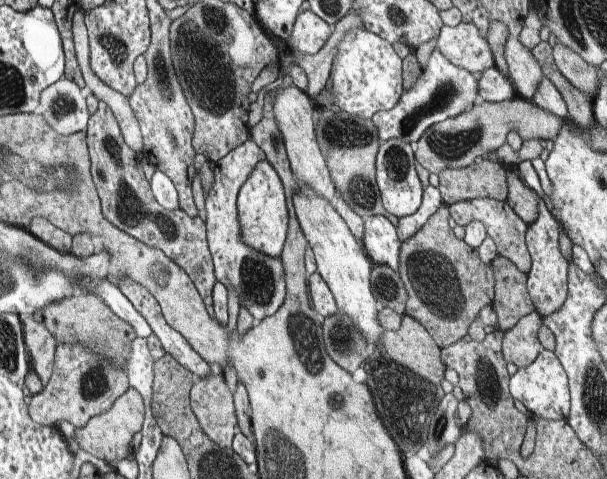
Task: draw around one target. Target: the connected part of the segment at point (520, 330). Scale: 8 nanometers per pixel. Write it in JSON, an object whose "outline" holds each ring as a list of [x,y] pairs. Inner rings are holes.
{"outline":[[[536,310],[525,315],[506,333],[504,357],[517,367],[528,367],[536,361],[544,347],[538,339],[543,318]]]}

